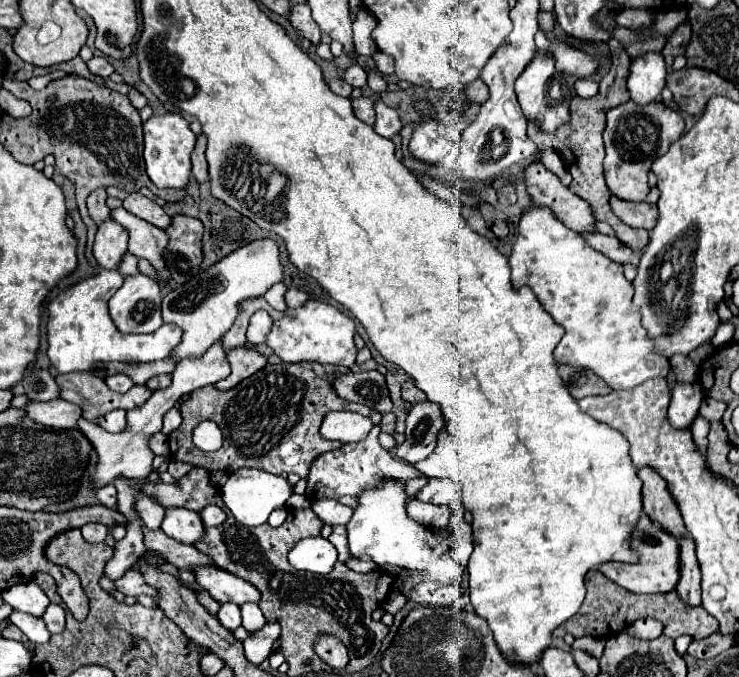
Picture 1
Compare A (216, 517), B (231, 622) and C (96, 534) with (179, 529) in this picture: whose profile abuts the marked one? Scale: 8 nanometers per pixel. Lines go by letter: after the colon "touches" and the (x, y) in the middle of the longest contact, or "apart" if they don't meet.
A: touches (202, 519)
B: apart
C: apart

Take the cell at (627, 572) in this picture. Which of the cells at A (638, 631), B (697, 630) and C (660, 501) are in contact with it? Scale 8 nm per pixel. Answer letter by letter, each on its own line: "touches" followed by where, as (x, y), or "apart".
A: apart
B: touches (628, 589)
C: touches (659, 524)

